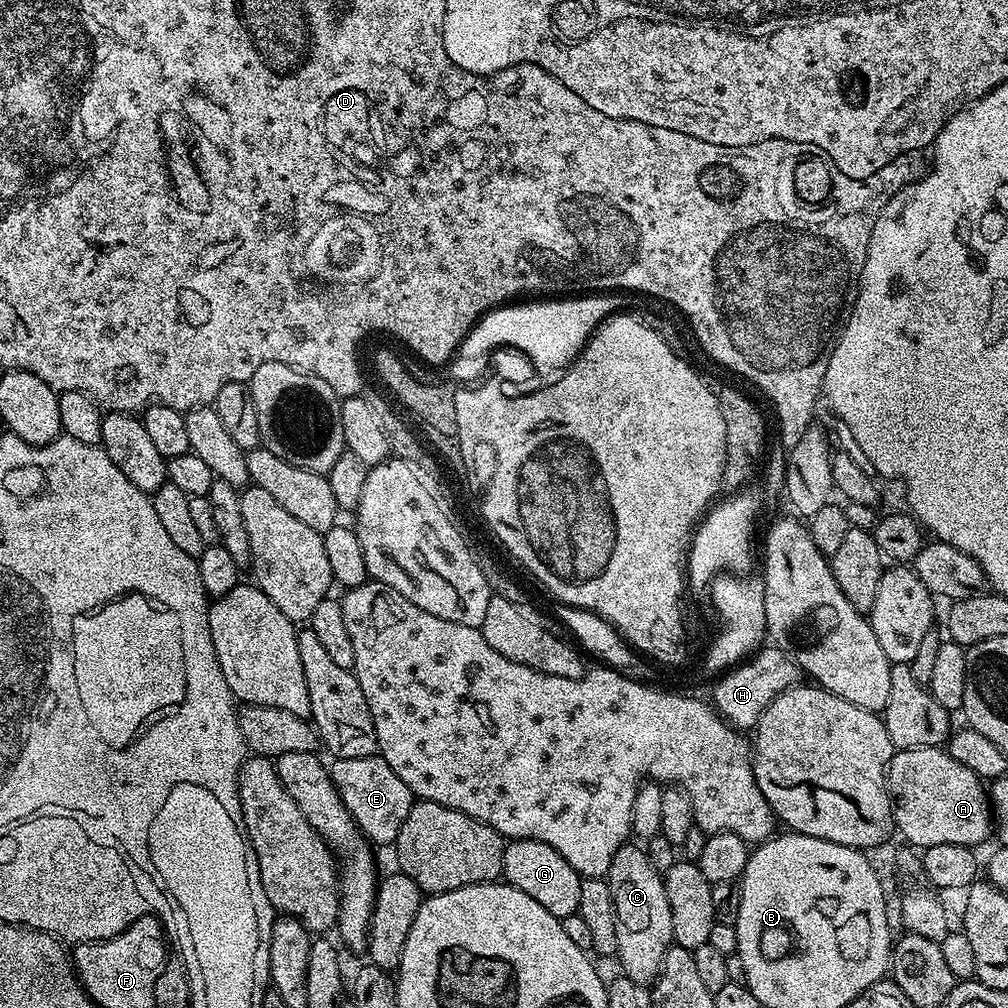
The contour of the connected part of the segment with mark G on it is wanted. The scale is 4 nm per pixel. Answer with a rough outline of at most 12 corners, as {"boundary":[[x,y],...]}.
{"boundary":[[505,843],[502,876],[550,914],[577,915],[582,878],[554,846]]}

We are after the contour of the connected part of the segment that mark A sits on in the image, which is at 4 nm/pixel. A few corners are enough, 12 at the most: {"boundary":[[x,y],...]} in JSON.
{"boundary":[[943,747],[899,749],[886,783],[916,850],[994,832],[979,776]]}

